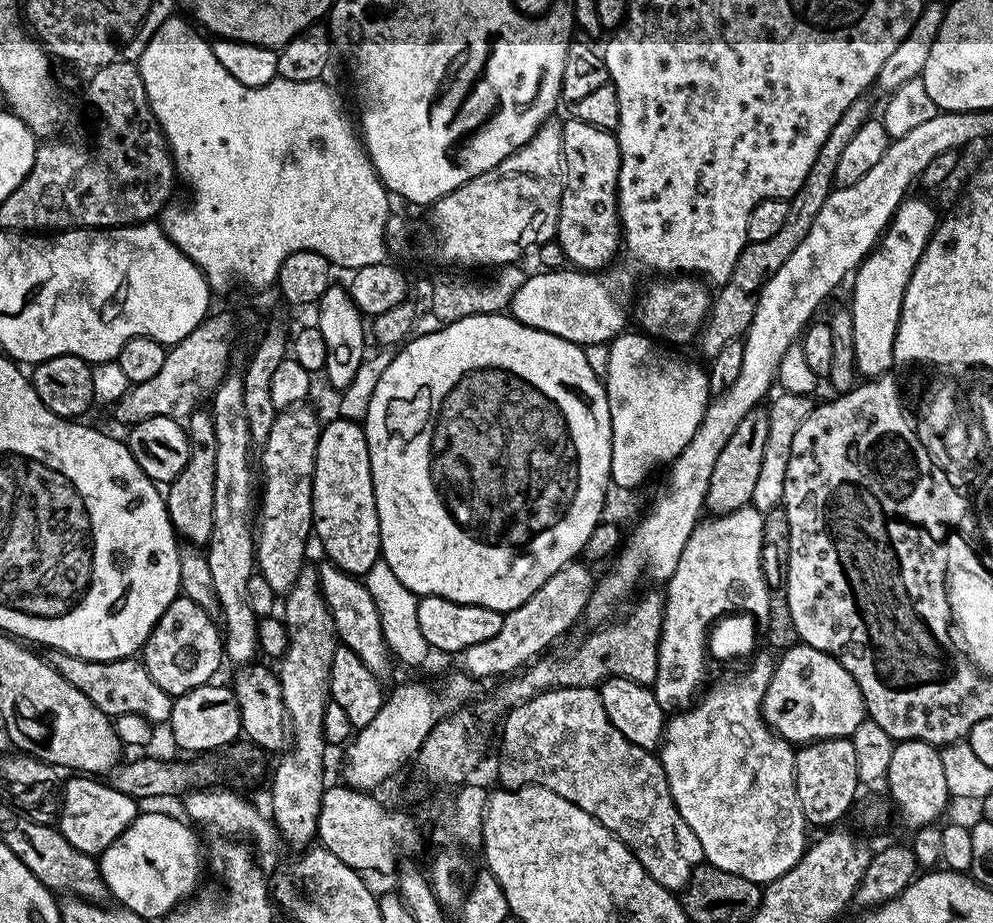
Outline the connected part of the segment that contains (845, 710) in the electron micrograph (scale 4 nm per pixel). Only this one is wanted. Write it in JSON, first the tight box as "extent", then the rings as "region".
{"extent":[764,642,866,746],"region":[[[803,642],[792,648],[783,649],[781,656],[784,657],[776,660],[776,669],[764,699],[764,718],[768,721],[768,727],[793,746],[803,746],[812,743],[813,740],[839,736],[850,738],[854,730],[858,730],[858,726],[865,720],[866,713],[864,699],[858,690],[858,682],[854,682],[846,666],[842,666],[830,654],[822,650],[814,650]]]}

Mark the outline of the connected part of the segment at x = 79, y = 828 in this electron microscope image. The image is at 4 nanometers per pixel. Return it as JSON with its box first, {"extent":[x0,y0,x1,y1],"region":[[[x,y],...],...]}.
{"extent":[58,774,138,858],"region":[[[76,774],[71,778],[73,780],[68,780],[65,784],[63,781],[62,784],[64,809],[61,810],[58,821],[60,833],[66,842],[70,842],[70,846],[74,846],[74,850],[82,850],[82,854],[99,858],[136,821],[138,800],[84,774]]]}

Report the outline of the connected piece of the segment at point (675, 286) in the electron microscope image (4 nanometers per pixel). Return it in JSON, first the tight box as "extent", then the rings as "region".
{"extent":[634,274,713,346],"region":[[[672,274],[667,278],[649,280],[652,281],[645,286],[644,293],[634,300],[634,320],[640,323],[637,324],[639,331],[668,346],[688,344],[691,340],[693,343],[708,318],[708,309],[712,307],[713,293],[708,292],[709,285],[692,274]]]}

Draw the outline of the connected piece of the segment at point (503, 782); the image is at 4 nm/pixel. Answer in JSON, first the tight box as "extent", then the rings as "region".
{"extent":[496,687,704,894],"region":[[[595,687],[552,688],[546,692],[538,693],[536,697],[510,709],[502,720],[502,726],[504,726],[504,733],[500,736],[500,761],[496,764],[496,776],[500,779],[498,782],[500,788],[525,788],[533,784],[542,786],[546,790],[554,790],[554,794],[558,794],[558,798],[566,798],[566,802],[574,802],[574,806],[586,810],[586,814],[590,814],[607,832],[613,832],[632,851],[634,858],[650,874],[650,878],[654,878],[654,882],[658,882],[673,894],[683,890],[696,865],[704,860],[702,842],[698,842],[698,838],[694,838],[694,830],[690,830],[690,826],[686,826],[686,818],[682,818],[682,814],[678,814],[678,806],[670,794],[668,779],[659,759],[642,746],[634,746],[634,742],[626,739],[622,730],[618,730],[618,726],[614,726],[614,722],[610,722],[606,710],[602,706],[600,693]]]}

